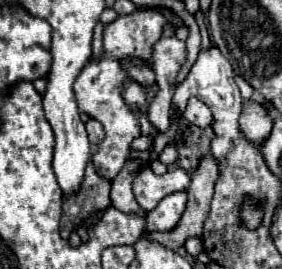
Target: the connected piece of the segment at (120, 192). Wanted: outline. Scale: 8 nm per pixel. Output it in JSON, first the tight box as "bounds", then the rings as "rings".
{"bounds":[110,160,146,216],"rings":[[[138,160],[126,162],[124,168],[120,170],[120,174],[112,180],[110,198],[112,198],[112,206],[114,208],[118,208],[122,212],[134,212],[134,214],[144,216],[146,212],[138,206],[138,202],[134,200],[134,194],[132,194],[132,180],[134,180],[138,170],[140,170],[140,162]]]}

